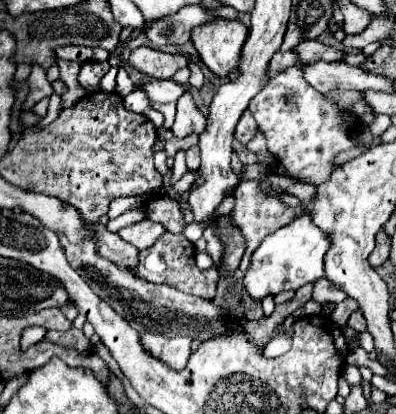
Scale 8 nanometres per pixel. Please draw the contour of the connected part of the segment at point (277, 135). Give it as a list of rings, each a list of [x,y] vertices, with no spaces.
[[[294,65],[270,79],[260,95],[252,99],[248,109],[258,121],[258,127],[266,133],[268,151],[288,169],[292,177],[300,177],[312,185],[328,179],[334,171],[332,159],[350,149],[356,139],[356,129],[342,123],[344,111],[322,93],[312,91],[312,87],[300,79],[300,65]]]

